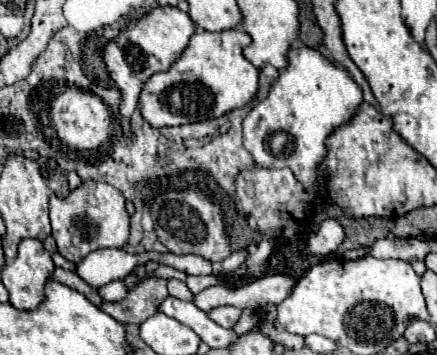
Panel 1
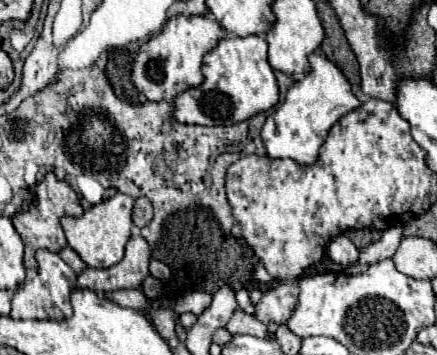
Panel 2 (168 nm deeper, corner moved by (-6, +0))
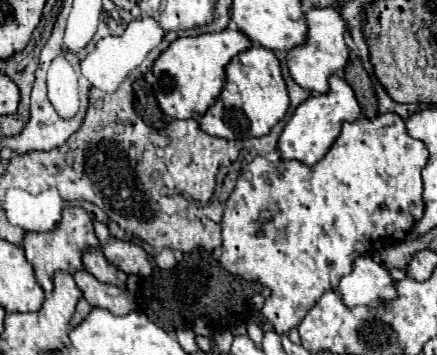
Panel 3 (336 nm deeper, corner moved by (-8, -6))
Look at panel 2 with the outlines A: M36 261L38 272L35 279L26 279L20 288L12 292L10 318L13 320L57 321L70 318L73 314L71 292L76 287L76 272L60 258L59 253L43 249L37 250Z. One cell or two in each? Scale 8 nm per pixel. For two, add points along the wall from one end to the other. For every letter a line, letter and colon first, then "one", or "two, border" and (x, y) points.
A: one

